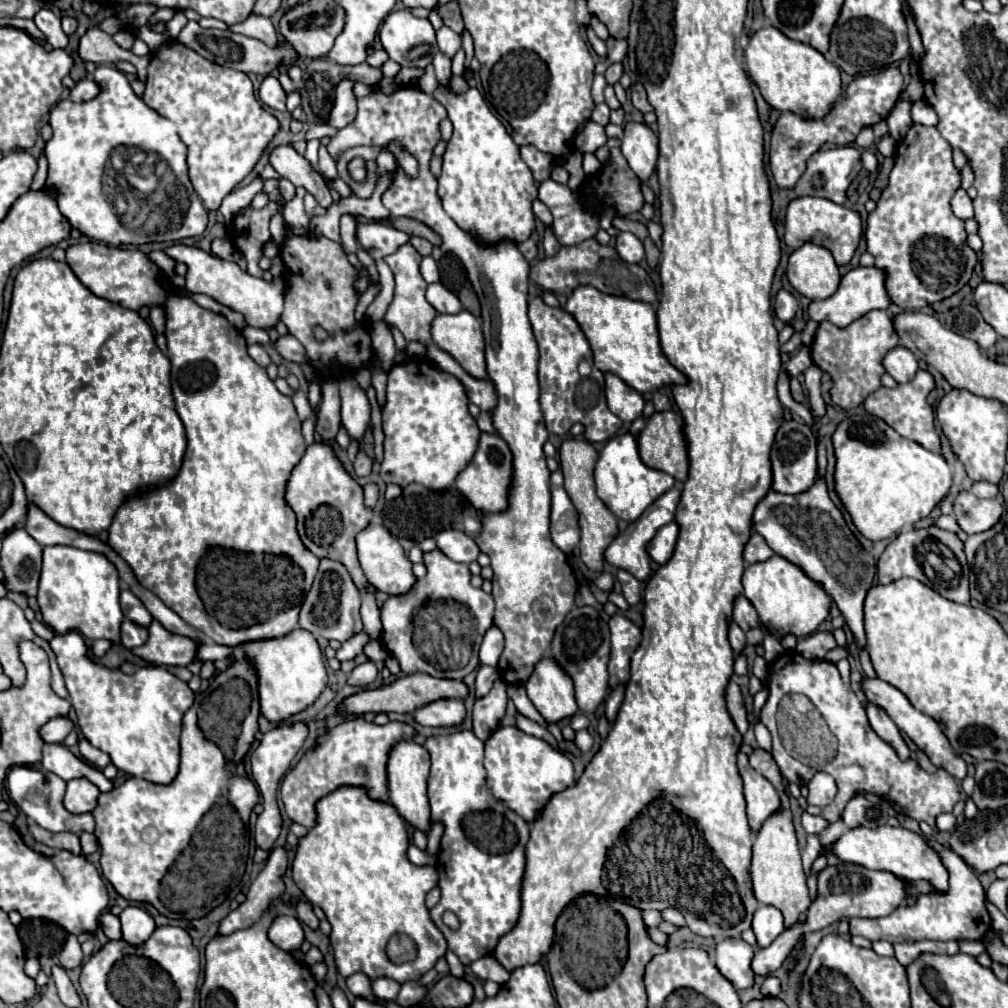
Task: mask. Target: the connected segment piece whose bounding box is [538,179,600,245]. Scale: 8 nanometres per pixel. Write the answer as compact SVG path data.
M546 179L538 187L538 199L550 209L554 217L554 233L562 245L576 245L596 235L600 215L584 209L582 197L574 195L568 185Z

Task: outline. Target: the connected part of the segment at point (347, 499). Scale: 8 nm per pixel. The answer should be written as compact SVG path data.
M314 443L306 449L300 463L292 469L290 479L286 483L286 505L296 513L298 535L306 549L320 559L340 561L356 579L356 587L360 591L374 591L374 587L366 581L358 557L356 557L356 535L370 523L372 511L362 503L362 487L342 469L340 461L332 453L326 443Z

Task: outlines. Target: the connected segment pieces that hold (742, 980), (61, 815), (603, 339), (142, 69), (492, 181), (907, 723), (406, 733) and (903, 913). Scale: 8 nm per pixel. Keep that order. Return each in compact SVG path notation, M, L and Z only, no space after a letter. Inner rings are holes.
M722 939L716 947L716 967L736 989L754 985L754 971L750 969L752 957L754 949L744 939Z
M12 767L12 771L8 773L8 793L14 799L14 803L26 813L26 817L34 819L40 827L52 831L52 833L60 833L60 831L70 831L70 833L92 833L94 831L94 817L92 813L86 815L74 815L70 811L64 809L62 805L62 797L66 791L66 783L48 771L36 771L32 767Z
M586 285L574 289L564 309L572 313L578 325L582 327L594 353L594 365L600 371L618 375L626 385L630 385L638 393L656 391L664 385L688 383L688 377L682 371L678 371L662 353L654 305L644 301L632 301L628 297L606 295Z
M90 27L78 43L78 55L84 61L92 61L92 63L116 63L116 61L130 61L136 71L138 71L138 79L146 81L146 67L150 57L138 57L128 49L118 47L112 37L108 33L104 33L98 27Z
M438 83L432 97L446 107L448 119L454 125L454 133L442 155L442 175L438 179L444 211L484 243L502 239L518 243L528 239L534 231L532 201L536 199L536 187L506 127L492 115L476 87L466 93L454 93L448 85Z
M864 677L860 685L862 685L862 691L864 691L866 699L868 699L870 703L882 707L882 709L890 715L890 719L898 725L898 729L900 729L902 733L906 733L906 735L930 757L930 761L932 761L936 767L946 769L946 771L948 771L952 777L956 777L958 781L962 781L962 779L966 777L966 761L960 759L960 755L950 747L950 743L948 743L948 739L944 737L940 725L938 725L932 717L926 717L926 715L920 713L918 709L914 709L912 703L906 699L906 695L904 695L900 689L896 689L894 685L882 681L880 677L874 677L874 679Z
M354 717L336 725L332 731L320 735L296 767L284 777L280 785L280 795L284 803L286 815L304 827L312 827L316 821L314 803L332 793L342 785L362 785L368 789L368 795L374 799L388 801L386 797L386 759L390 747L400 739L412 739L412 727L404 723L388 723L388 725L374 725L364 717Z
M924 837L924 841L938 853L942 865L946 865L950 873L950 891L944 895L918 895L918 903L908 907L900 905L894 913L888 917L878 919L850 919L850 933L862 935L870 941L886 939L890 943L898 941L922 941L922 939L936 939L936 941L948 941L948 939L982 939L984 933L990 929L990 915L984 907L984 889L978 881L978 877L964 865L964 861L942 843Z

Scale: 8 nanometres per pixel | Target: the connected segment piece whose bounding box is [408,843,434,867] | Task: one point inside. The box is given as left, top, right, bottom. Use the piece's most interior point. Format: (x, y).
(417, 856)

